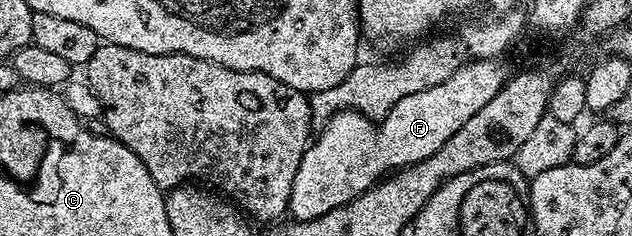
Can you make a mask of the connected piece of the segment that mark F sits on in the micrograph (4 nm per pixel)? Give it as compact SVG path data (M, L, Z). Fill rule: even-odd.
M500 58L474 60L462 65L461 68L456 68L454 74L446 78L446 82L410 94L402 102L394 105L379 122L369 120L360 112L351 110L335 112L331 118L323 121L321 128L324 129L321 132L319 129L318 135L309 143L298 166L298 174L294 174L294 186L290 190L288 203L291 219L313 220L325 216L330 210L357 200L385 174L430 158L430 154L442 150L442 146L446 146L446 142L450 142L450 138L454 138L454 134L458 134L458 130L462 130L462 126L466 126L466 122L470 122L470 118L478 114L478 110L482 110L482 106L486 106L490 98L494 98L494 94L501 92L505 83L504 64Z

